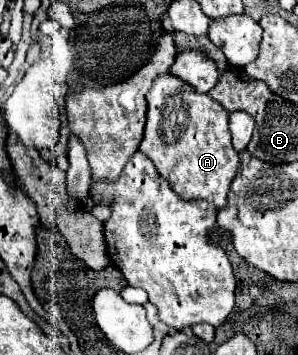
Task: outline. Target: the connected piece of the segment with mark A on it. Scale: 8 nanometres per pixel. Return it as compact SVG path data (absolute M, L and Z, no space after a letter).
M163 75L147 93L147 125L139 151L145 153L157 167L171 189L185 201L205 199L217 209L227 205L229 185L237 173L239 157L231 145L231 133L227 127L229 111L225 111L211 97L193 91L185 81Z

